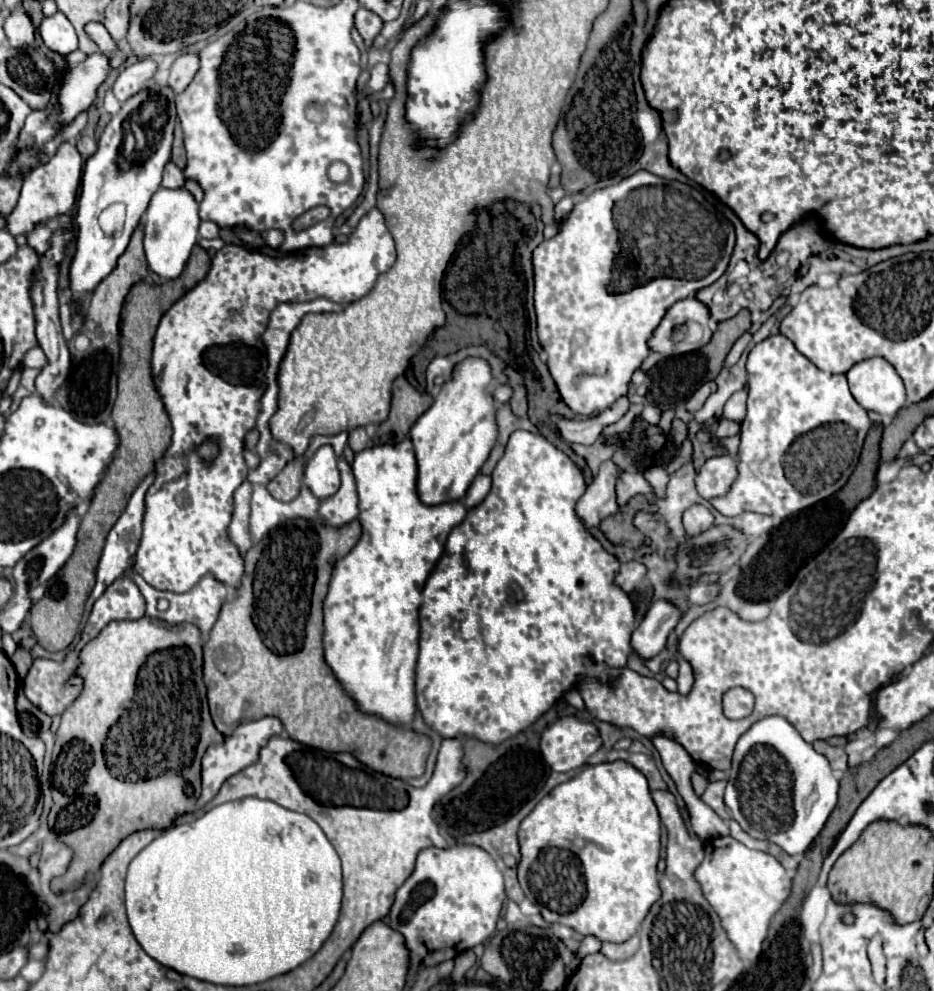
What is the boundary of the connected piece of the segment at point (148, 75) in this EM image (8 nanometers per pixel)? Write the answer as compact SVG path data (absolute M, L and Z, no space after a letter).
M140 59L134 65L128 65L120 71L112 91L120 101L126 101L128 97L136 95L146 81L150 81L156 73L156 61L154 59Z

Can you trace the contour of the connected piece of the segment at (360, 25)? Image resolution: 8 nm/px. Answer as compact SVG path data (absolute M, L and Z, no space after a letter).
M362 7L358 9L358 13L356 13L356 29L362 35L366 49L372 47L372 41L382 31L382 25L384 25L384 21L380 17L376 17L374 13L370 13L370 11L362 9Z

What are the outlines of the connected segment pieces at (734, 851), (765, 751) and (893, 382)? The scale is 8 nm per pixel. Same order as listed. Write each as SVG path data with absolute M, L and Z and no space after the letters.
M716 837L704 845L704 851L706 851L706 857L696 867L694 877L700 883L706 901L712 905L712 909L720 917L720 925L726 931L732 945L736 947L738 955L742 959L756 961L762 951L762 941L766 939L770 919L774 917L774 913L780 909L780 905L790 895L790 879L786 877L786 869L772 855L762 853L762 851L752 851L732 837Z
M764 717L738 739L724 803L750 837L772 841L788 855L800 855L822 831L836 801L830 763L784 717Z
M884 357L856 363L848 373L852 397L866 409L882 415L896 415L906 405L906 389L896 369Z

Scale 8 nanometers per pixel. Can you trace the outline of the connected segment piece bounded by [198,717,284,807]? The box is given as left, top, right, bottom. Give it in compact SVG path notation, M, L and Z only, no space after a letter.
M262 717L258 721L250 721L250 723L238 725L234 735L226 737L222 745L209 747L204 753L201 762L201 795L198 799L198 804L202 807L205 806L220 791L223 783L230 775L236 775L238 771L242 771L248 765L256 763L260 747L264 747L272 735L282 735L282 733L284 733L282 723L276 717Z

